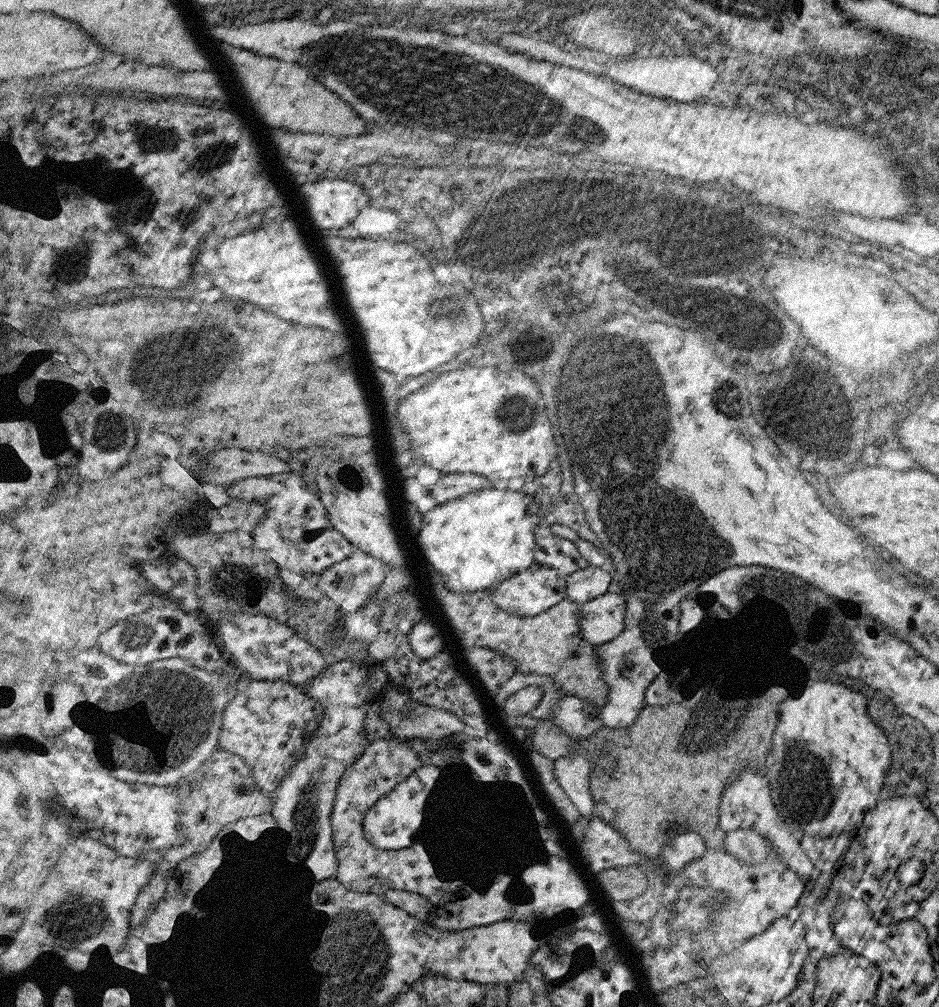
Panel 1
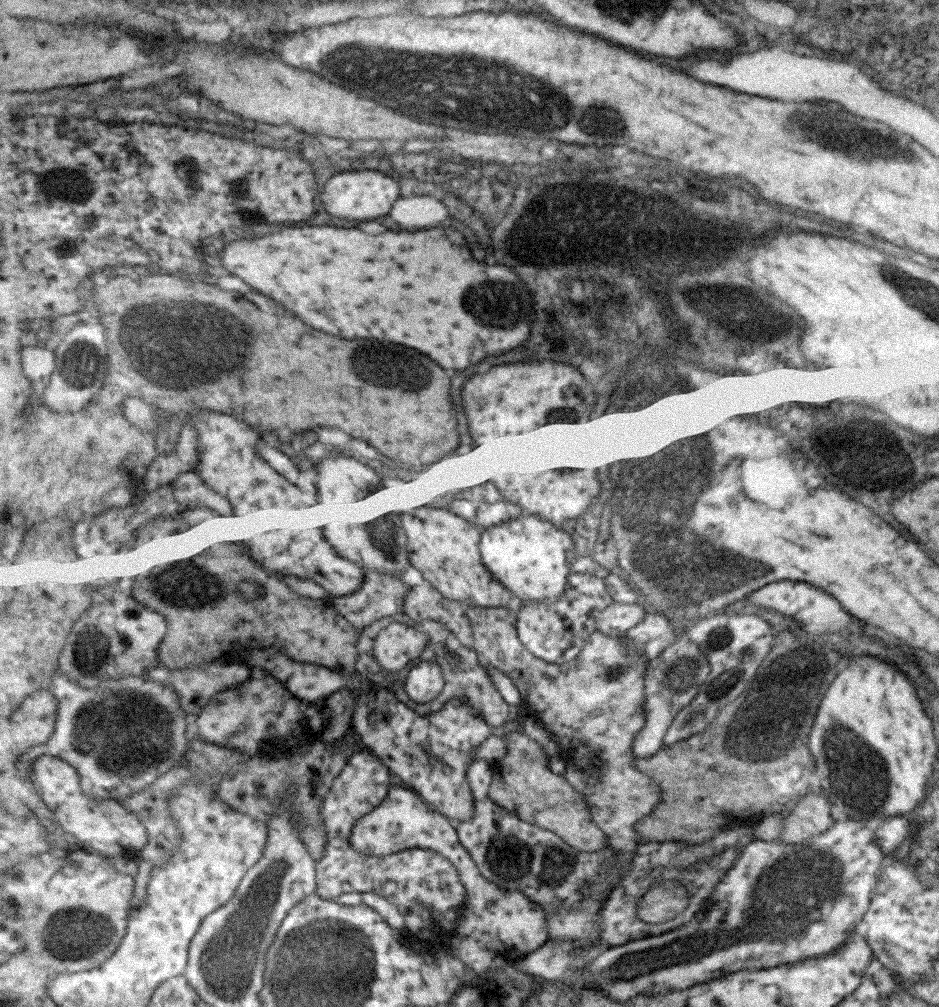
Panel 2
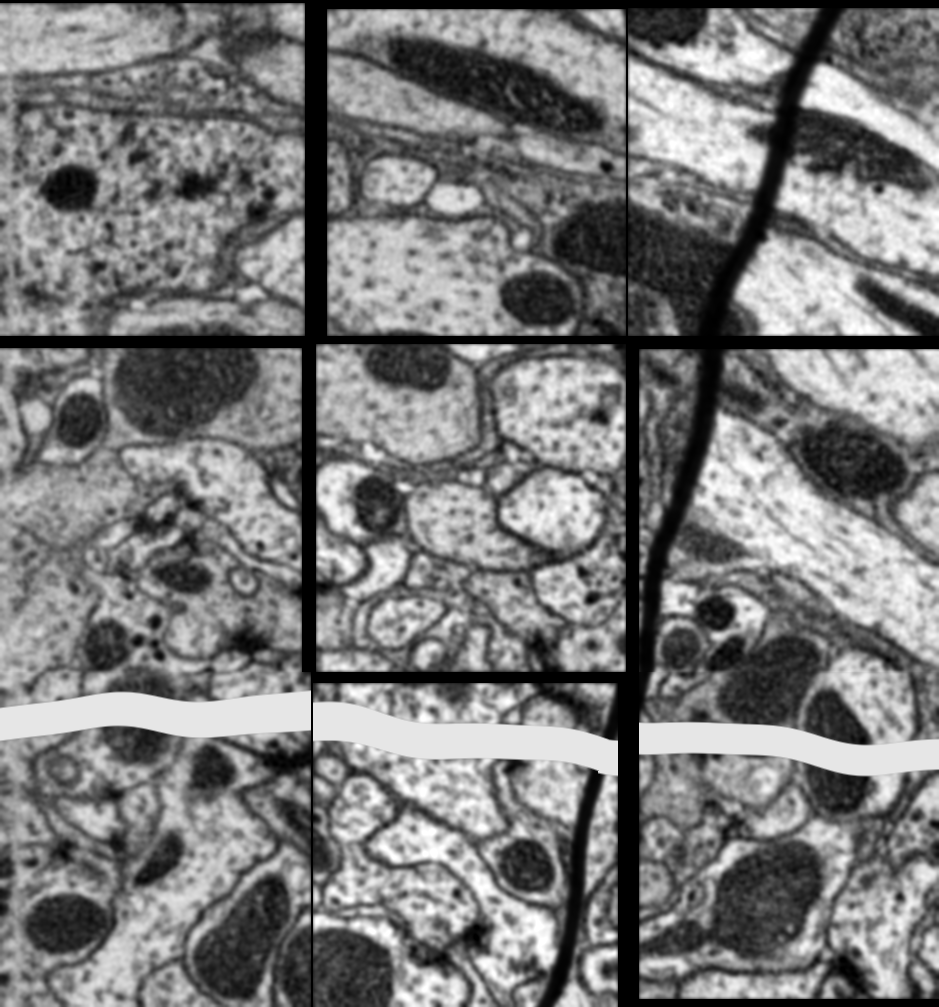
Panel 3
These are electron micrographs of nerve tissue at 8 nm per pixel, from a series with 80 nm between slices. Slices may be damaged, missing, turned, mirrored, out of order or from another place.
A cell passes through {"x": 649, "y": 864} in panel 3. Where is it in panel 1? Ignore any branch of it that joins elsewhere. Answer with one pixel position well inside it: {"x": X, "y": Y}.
{"x": 625, "y": 884}

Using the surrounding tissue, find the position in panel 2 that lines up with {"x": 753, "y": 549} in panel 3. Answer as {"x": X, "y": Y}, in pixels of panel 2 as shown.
{"x": 765, "y": 563}

